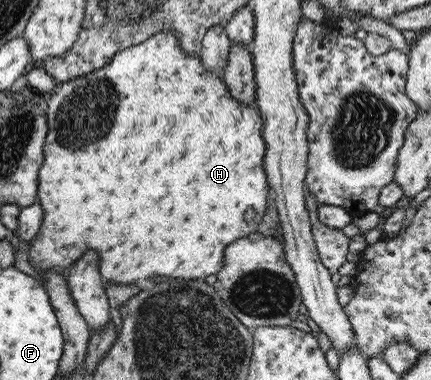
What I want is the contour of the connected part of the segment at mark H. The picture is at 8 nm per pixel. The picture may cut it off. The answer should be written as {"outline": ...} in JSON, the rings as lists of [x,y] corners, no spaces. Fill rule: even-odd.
{"outline":[[[163,31],[162,33],[155,33],[150,37],[147,37],[139,44],[124,47],[123,50],[116,52],[106,65],[103,65],[97,70],[92,70],[90,73],[84,74],[83,76],[59,83],[57,92],[51,93],[49,95],[49,99],[46,101],[46,109],[44,110],[47,130],[42,146],[43,160],[41,161],[41,166],[38,170],[36,188],[36,203],[41,206],[42,220],[37,234],[33,239],[26,243],[28,262],[35,268],[35,270],[48,271],[49,269],[57,269],[58,271],[65,272],[69,264],[73,264],[75,260],[79,260],[79,256],[81,256],[81,250],[93,248],[93,250],[97,250],[97,252],[99,252],[99,274],[101,274],[101,278],[105,280],[105,284],[107,284],[107,282],[117,282],[117,284],[133,284],[133,282],[135,282],[135,280],[139,280],[139,278],[151,278],[151,276],[203,279],[205,276],[209,276],[209,274],[213,273],[215,274],[221,270],[221,267],[223,266],[223,248],[225,248],[227,244],[231,244],[231,242],[234,240],[243,238],[248,234],[254,234],[255,232],[258,232],[257,227],[259,227],[259,222],[264,217],[264,203],[267,193],[269,192],[269,187],[267,186],[266,176],[263,170],[263,159],[266,142],[261,136],[261,131],[262,126],[264,125],[264,121],[255,108],[237,102],[231,96],[231,94],[228,93],[228,88],[222,81],[221,76],[219,76],[215,71],[206,71],[203,68],[199,54],[185,54],[184,50],[180,47],[180,40],[176,37],[176,33],[177,32],[175,31]]]}

